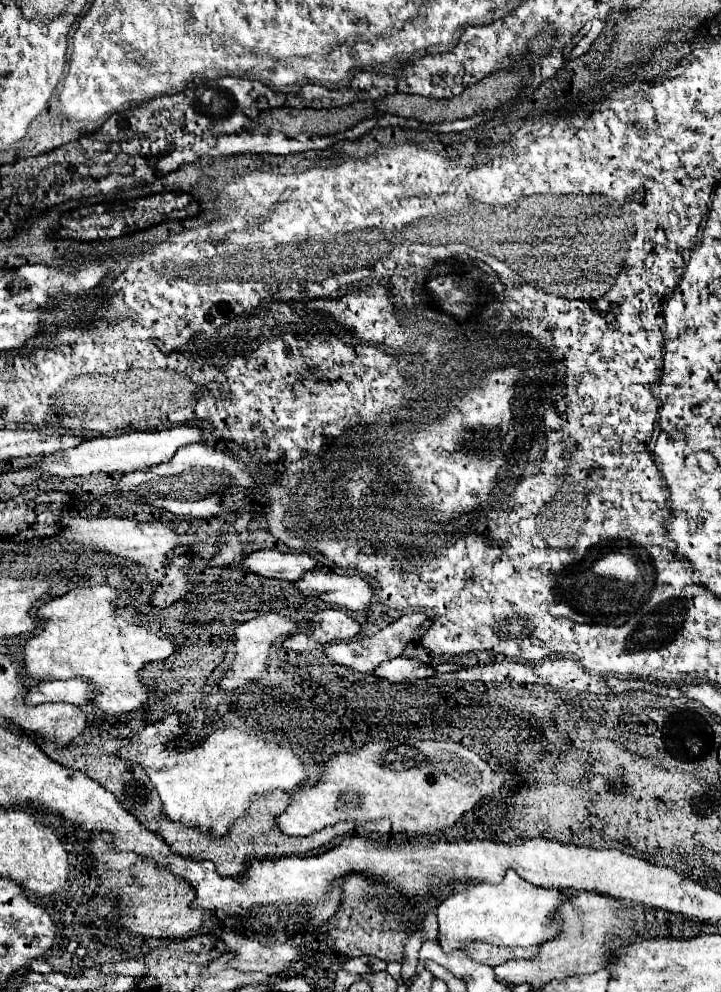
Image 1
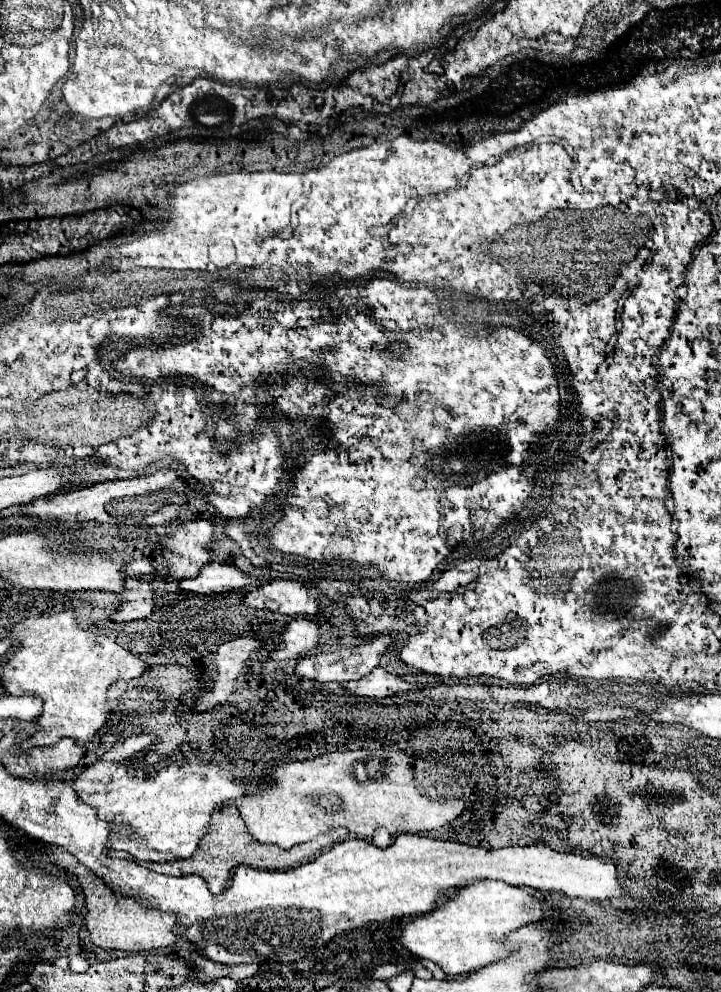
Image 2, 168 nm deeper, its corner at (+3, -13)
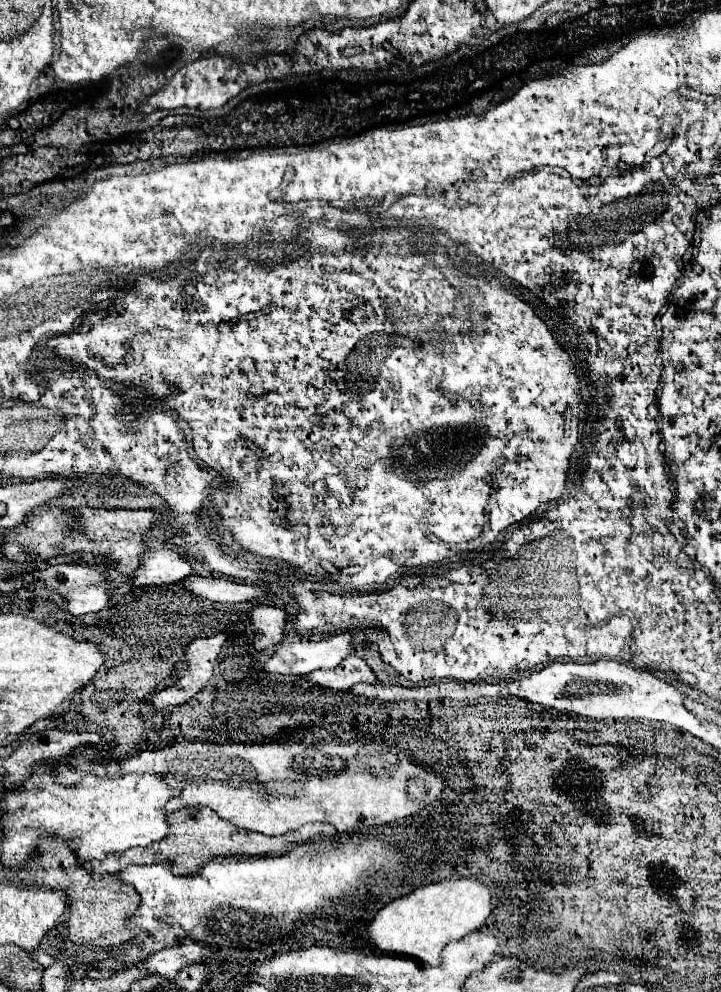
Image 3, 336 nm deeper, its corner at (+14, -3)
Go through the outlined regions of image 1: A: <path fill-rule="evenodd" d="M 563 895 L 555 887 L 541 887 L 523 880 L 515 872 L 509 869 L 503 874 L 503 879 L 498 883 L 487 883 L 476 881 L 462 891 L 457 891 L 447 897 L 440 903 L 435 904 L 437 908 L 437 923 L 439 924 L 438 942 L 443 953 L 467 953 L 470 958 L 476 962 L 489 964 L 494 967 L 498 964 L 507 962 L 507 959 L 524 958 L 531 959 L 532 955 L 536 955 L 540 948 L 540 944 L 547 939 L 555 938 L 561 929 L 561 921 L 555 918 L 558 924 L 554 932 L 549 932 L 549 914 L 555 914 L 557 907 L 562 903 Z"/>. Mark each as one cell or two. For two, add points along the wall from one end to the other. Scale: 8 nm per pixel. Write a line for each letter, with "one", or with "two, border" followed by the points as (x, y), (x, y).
A: two, border (539, 945), (506, 946), (473, 941), (463, 951)

